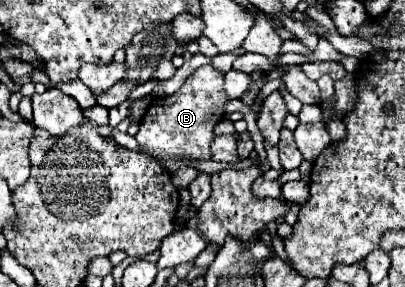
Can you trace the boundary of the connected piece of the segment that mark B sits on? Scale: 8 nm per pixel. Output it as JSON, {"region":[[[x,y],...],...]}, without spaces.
{"region":[[[212,64],[200,66],[176,94],[164,98],[164,102],[152,103],[140,121],[136,140],[156,158],[190,156],[192,160],[210,160],[214,126],[224,118],[226,102],[230,102],[230,98],[224,90],[224,72],[216,70]]]}

